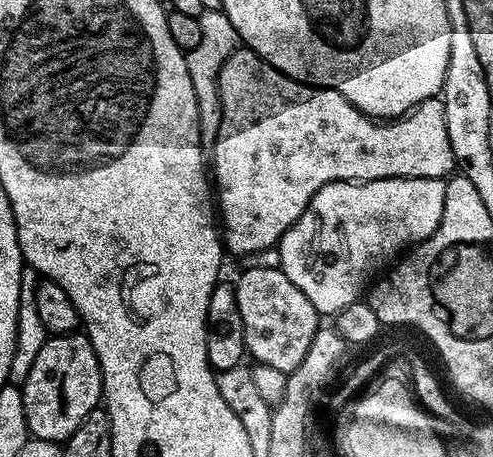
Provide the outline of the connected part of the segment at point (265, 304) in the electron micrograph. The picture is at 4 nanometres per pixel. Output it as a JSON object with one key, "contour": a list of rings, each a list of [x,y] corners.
{"contour":[[[280,266],[249,267],[235,283],[239,301],[239,317],[243,317],[245,349],[258,363],[271,365],[286,373],[293,371],[303,361],[307,349],[311,349],[311,337],[315,337],[319,316],[315,305],[303,297],[303,293],[281,271]]]}

